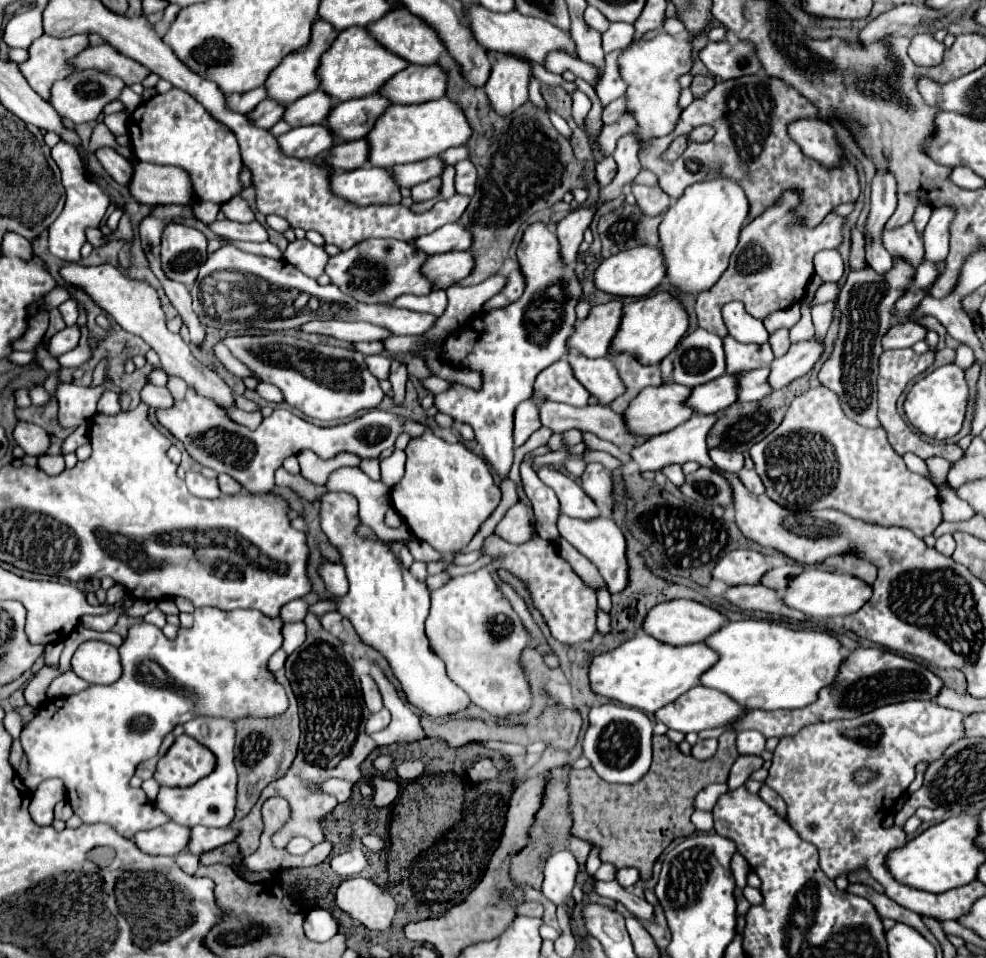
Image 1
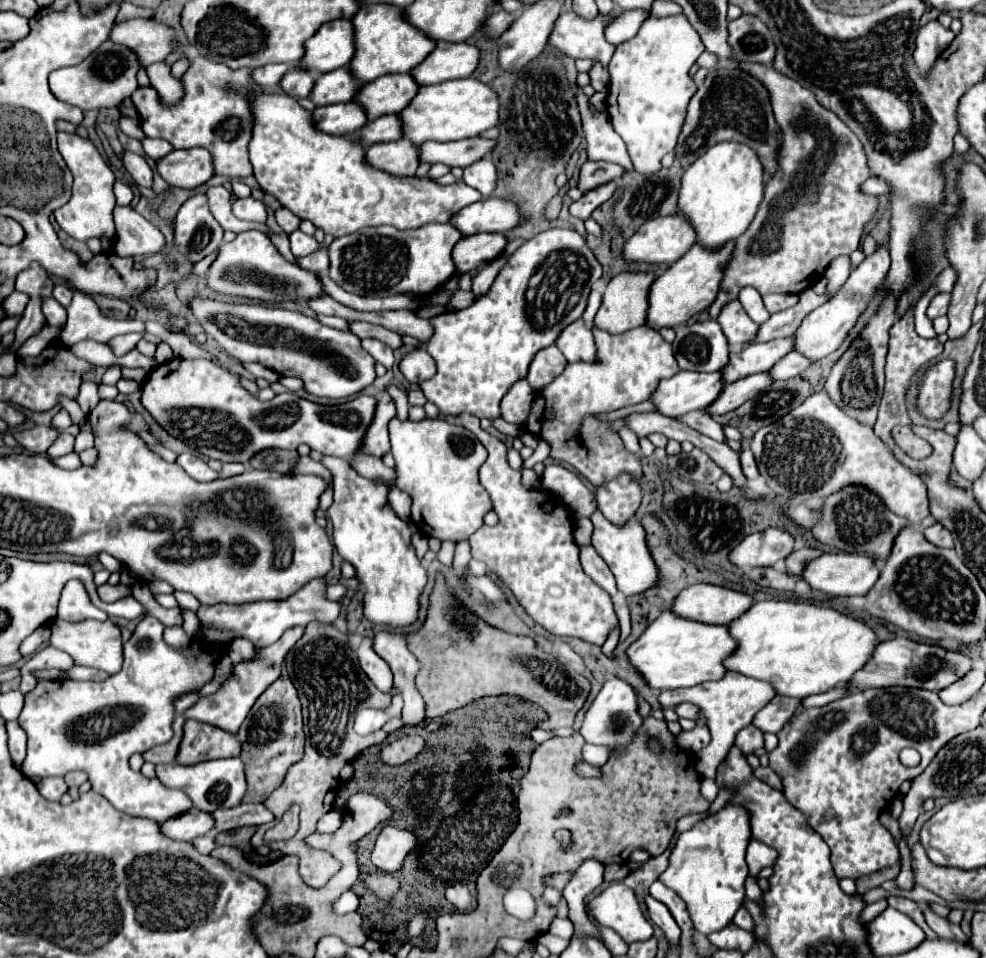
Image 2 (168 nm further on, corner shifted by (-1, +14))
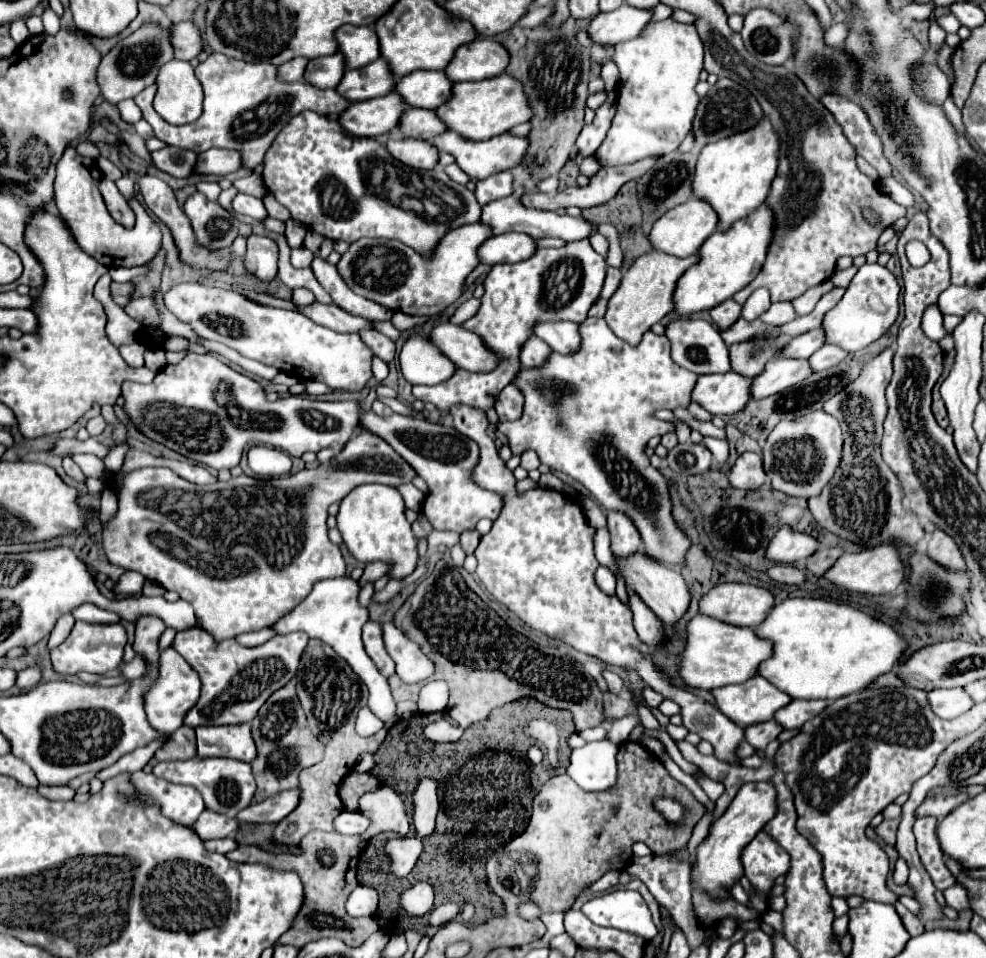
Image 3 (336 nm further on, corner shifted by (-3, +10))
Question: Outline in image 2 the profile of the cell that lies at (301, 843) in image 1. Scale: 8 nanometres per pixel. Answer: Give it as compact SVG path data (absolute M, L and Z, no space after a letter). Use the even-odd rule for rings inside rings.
M331 810L331 812L327 812L327 814L319 820L317 832L333 832L333 830L337 830L341 824L343 824L343 812Z

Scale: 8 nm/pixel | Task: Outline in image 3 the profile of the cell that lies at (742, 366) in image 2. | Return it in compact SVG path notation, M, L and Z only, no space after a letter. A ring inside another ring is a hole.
M811 330L811 332L797 336L797 338L791 338L785 344L781 356L785 356L785 358L809 358L823 344L825 344L825 330Z

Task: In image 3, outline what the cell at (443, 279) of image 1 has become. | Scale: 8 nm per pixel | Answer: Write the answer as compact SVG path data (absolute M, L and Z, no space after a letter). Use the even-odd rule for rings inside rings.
M507 232L491 236L479 248L479 258L483 264L501 264L501 262L521 262L531 258L537 252L537 240L527 234Z

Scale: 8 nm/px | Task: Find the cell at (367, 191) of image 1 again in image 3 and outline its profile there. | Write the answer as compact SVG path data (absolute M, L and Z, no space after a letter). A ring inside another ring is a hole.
M403 138L403 140L389 140L387 142L387 150L403 164L411 166L411 168L435 168L439 162L439 150L425 142L425 140L417 140L417 138Z

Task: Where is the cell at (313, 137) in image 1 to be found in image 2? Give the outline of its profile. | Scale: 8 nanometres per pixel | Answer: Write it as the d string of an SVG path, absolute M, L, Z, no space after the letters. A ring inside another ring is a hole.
M355 102L331 104L331 106L321 106L313 110L315 128L331 136L343 136L345 132L357 132L361 126L365 126L365 122L367 122L367 116L363 108Z

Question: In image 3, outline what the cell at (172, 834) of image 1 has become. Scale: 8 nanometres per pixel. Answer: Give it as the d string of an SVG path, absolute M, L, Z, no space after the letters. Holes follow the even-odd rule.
M205 810L197 824L193 824L193 830L199 834L201 840L213 840L213 838L227 838L233 836L239 828L237 818L229 818L225 814L217 814L211 810Z

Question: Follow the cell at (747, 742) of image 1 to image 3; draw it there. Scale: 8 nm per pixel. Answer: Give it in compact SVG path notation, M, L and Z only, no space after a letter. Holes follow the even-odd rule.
M793 700L791 704L775 712L775 720L787 730L801 728L807 720L821 714L827 704L829 700Z

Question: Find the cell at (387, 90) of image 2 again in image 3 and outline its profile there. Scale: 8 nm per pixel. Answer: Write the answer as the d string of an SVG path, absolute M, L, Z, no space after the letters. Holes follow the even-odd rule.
M443 70L413 72L409 76L399 78L395 86L395 92L399 92L409 106L429 108L429 110L435 110L437 106L445 104L449 100L451 90L453 90L453 82L447 78Z

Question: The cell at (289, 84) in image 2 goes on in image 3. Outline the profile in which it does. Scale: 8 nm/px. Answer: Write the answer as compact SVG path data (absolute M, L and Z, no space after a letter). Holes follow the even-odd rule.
M337 52L325 58L313 58L305 70L305 80L319 88L337 88L345 70L345 58Z

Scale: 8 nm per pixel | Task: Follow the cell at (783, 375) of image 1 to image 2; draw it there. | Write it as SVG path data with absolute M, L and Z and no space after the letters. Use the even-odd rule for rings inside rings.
M877 244L875 252L869 254L851 272L849 280L835 294L835 298L831 298L829 302L825 302L823 306L819 306L811 314L807 314L807 318L803 318L799 330L795 332L795 350L799 354L803 354L805 358L811 358L811 362L815 362L819 358L825 358L827 354L835 352L841 346L841 342L847 336L847 332L855 326L855 320L861 314L861 310L865 308L865 304L875 296L875 290L883 282L887 270L889 270L889 248L885 244Z

